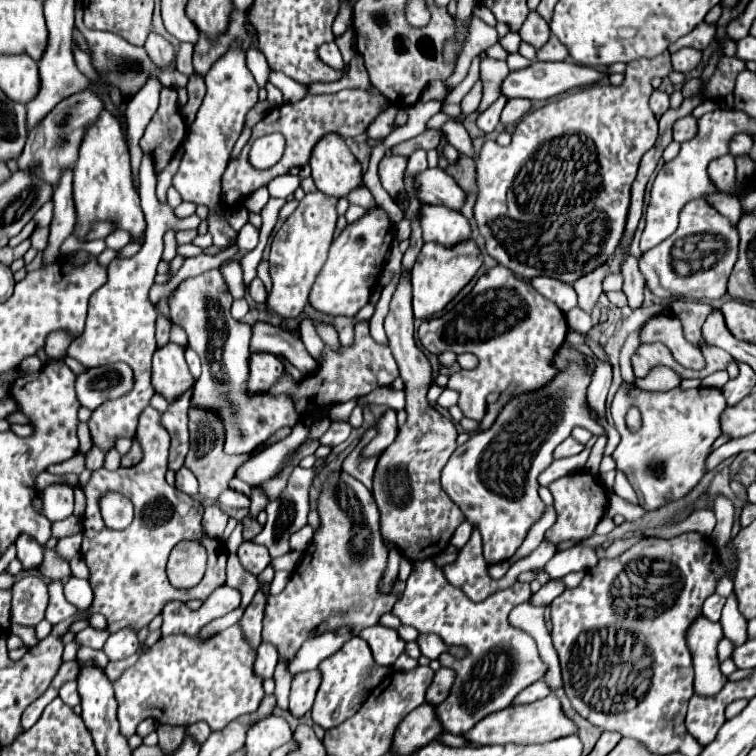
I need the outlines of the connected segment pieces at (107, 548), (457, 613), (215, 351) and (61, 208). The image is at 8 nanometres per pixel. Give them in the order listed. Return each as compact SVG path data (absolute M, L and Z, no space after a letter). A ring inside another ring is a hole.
M147 407L139 417L137 437L145 453L141 463L129 469L119 467L117 471L107 471L101 467L93 471L91 479L87 481L83 489L85 499L87 499L87 509L85 509L85 519L83 519L85 533L83 533L81 553L91 571L89 583L95 593L91 613L105 615L111 633L127 625L139 631L141 627L145 627L159 615L159 611L165 607L167 601L189 601L189 599L205 601L209 593L213 593L219 585L225 583L227 553L221 541L205 535L201 527L201 517L203 517L201 503L181 493L179 489L167 485L165 481L169 433L165 427L161 427L159 419L161 419L161 413L155 411L153 407ZM111 489L121 491L135 505L135 519L123 531L107 529L103 525L99 509L93 509L93 497L101 497L101 493L111 491ZM183 539L197 539L207 551L205 577L199 585L191 589L173 587L165 573L165 565L167 565L167 557L171 549Z
M433 561L413 563L403 599L395 603L393 615L399 617L401 625L415 627L419 633L437 633L447 647L457 645L469 651L463 659L453 657L449 651L439 655L441 667L455 671L455 681L447 699L435 709L443 733L467 733L477 721L481 721L481 717L509 707L517 693L547 673L547 665L539 659L533 637L511 627L507 621L509 611L529 597L529 583L513 583L507 589L495 591L493 597L473 603L461 593L461 589L445 581L445 575L435 567Z
M219 269L185 279L169 297L171 321L185 329L189 347L201 357L203 365L203 373L193 387L191 405L213 409L225 425L225 453L243 455L257 449L281 427L295 427L297 409L293 409L293 399L285 397L285 393L277 397L251 395L247 387L251 327L231 317L231 303L233 297Z
M67 169L61 175L61 181L57 183L53 203L55 203L55 215L51 223L51 237L49 237L49 247L45 249L45 265L53 263L59 259L59 245L67 235L73 233L73 227L77 223L75 215L75 205L73 205L73 171Z

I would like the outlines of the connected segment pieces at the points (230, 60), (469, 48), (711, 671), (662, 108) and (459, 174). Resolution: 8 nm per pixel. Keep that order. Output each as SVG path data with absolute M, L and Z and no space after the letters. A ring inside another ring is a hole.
M233 47L229 53L225 53L221 59L213 63L209 73L205 75L205 83L207 83L207 95L197 111L195 123L191 125L183 141L185 153L181 159L181 167L173 177L173 187L183 189L183 201L209 207L207 231L211 233L213 243L217 247L229 247L231 243L237 241L237 231L231 229L225 215L219 215L215 207L221 197L223 171L229 163L233 145L241 135L247 111L257 103L259 87L245 65L245 53L239 47Z
M473 15L471 21L469 21L469 35L467 35L467 39L463 43L463 49L459 53L459 59L457 59L457 69L455 69L453 77L449 77L445 83L449 87L457 87L465 79L465 75L467 75L471 59L475 55L485 53L495 43L497 43L497 31L495 31L495 27L485 25L477 15Z
M699 617L689 633L687 643L693 653L695 665L695 691L699 695L715 695L725 685L727 677L719 671L717 661L717 643L723 639L723 631L719 623L711 623L705 617Z
M655 89L653 95L651 95L651 111L653 111L657 117L661 117L667 109L669 109L669 95Z
M459 153L459 159L455 163L449 163L445 167L445 173L449 173L463 191L475 191L477 189L477 183L475 183L475 161L471 157Z

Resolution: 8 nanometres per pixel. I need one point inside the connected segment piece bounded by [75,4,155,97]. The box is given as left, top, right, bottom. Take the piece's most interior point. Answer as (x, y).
(121, 64)

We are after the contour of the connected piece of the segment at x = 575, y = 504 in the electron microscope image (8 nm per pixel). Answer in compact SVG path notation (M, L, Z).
M573 473L567 477L561 477L549 485L549 491L555 499L557 509L557 521L555 525L545 533L545 537L551 543L561 543L565 539L585 539L591 537L597 523L603 519L603 513L607 509L607 493L603 485L597 483L597 479L589 473Z

